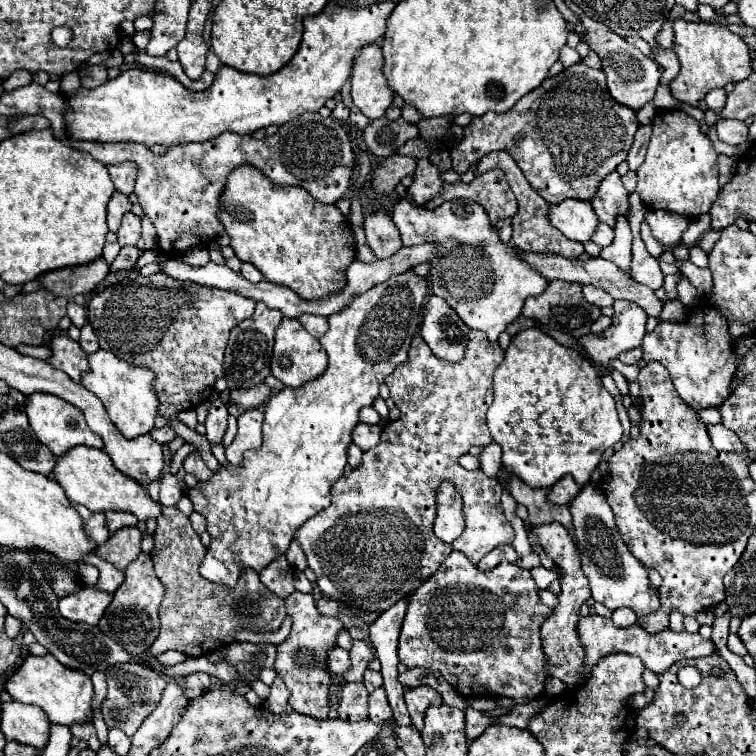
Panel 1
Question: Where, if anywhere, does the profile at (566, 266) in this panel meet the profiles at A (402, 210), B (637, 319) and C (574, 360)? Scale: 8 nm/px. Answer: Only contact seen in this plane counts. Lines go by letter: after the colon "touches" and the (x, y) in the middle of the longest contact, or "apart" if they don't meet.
A: touches (532, 267)
B: touches (635, 303)
C: apart

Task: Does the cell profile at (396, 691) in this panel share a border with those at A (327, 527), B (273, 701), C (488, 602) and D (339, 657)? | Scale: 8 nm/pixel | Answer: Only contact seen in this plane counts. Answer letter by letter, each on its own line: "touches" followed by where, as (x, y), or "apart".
A: touches (393, 604)
B: apart
C: touches (400, 631)
D: apart

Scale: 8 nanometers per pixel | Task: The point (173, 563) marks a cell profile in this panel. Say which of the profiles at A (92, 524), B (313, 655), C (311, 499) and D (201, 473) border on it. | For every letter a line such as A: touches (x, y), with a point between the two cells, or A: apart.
A: apart
B: touches (285, 607)
C: touches (219, 582)
D: apart

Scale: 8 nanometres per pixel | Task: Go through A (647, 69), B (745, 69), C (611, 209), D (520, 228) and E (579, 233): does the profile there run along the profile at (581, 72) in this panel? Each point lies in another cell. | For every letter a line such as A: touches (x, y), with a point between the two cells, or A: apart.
A: touches (611, 94)
B: apart
C: touches (599, 184)
D: touches (521, 171)
E: touches (570, 198)

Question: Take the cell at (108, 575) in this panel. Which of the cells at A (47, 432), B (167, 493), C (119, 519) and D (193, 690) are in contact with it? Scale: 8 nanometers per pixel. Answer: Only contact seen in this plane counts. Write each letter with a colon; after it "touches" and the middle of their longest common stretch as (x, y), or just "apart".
A: apart
B: apart
C: apart
D: apart

